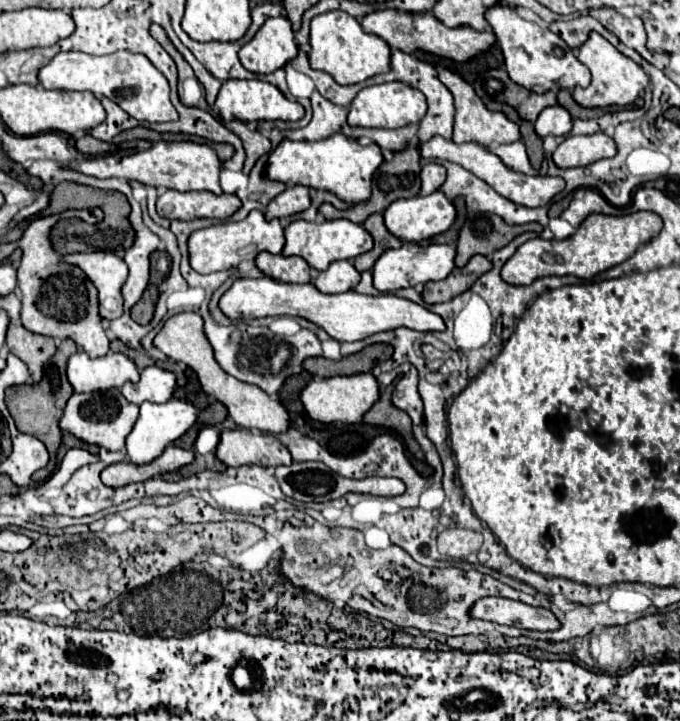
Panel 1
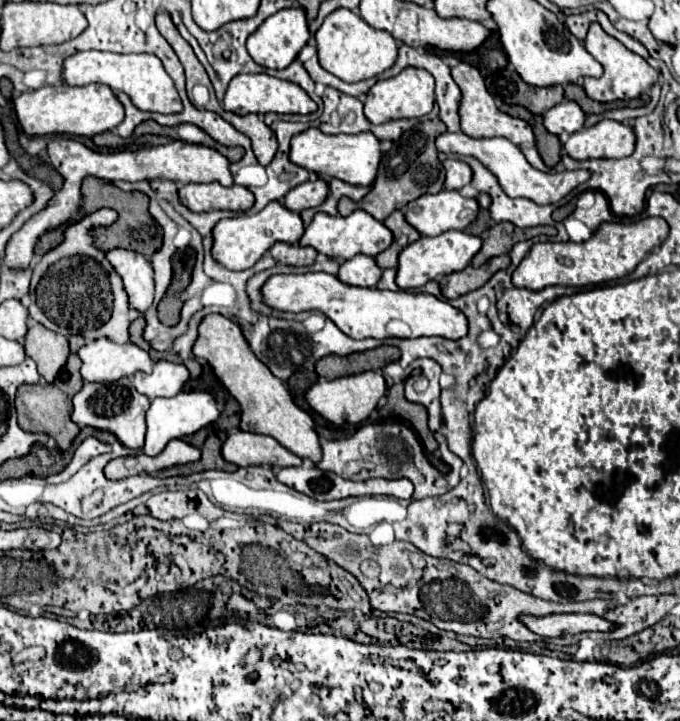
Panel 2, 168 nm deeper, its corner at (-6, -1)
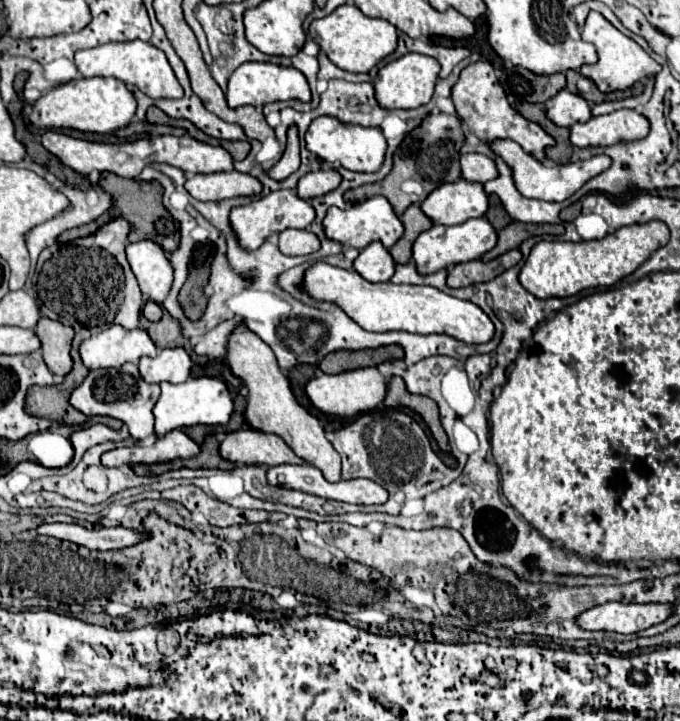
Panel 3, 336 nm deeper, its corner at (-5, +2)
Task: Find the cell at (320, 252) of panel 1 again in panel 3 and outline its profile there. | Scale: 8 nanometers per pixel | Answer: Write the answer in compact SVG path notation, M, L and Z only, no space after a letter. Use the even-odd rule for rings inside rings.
M376 195L364 203L356 203L350 209L338 209L338 207L330 207L324 219L324 231L328 235L328 239L338 241L342 245L350 245L356 249L364 249L366 245L370 245L372 241L382 241L384 247L392 247L404 233L404 225L398 219L398 215L394 213L390 201L382 195Z

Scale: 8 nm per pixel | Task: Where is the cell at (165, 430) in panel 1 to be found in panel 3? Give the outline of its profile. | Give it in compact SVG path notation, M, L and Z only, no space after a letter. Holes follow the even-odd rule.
M190 377L184 383L162 383L162 393L160 399L154 407L154 417L156 417L156 435L166 435L172 429L180 427L190 427L190 425L226 425L230 415L234 411L232 397L228 393L228 387L222 379L214 377Z

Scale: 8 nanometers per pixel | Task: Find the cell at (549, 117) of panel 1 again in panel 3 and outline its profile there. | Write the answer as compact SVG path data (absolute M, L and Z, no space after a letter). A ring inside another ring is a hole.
M562 89L556 97L550 99L546 113L548 113L548 119L560 127L584 123L592 117L588 101L576 93L570 93L568 89Z

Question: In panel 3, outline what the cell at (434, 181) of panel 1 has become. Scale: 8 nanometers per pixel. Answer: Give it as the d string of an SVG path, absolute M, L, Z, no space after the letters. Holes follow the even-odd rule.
M480 153L460 155L460 165L462 165L462 177L466 181L486 183L486 181L498 177L498 167L496 167L494 159L480 155Z

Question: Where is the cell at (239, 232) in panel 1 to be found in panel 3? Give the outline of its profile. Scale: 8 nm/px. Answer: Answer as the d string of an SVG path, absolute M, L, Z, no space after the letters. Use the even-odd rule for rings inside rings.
M278 189L278 191L272 191L270 195L266 197L260 197L252 203L246 203L246 205L238 205L232 209L230 213L230 221L232 221L232 227L240 239L240 245L248 251L254 251L258 249L264 239L268 239L268 235L272 231L284 231L288 227L292 229L306 229L310 227L310 223L314 221L316 213L314 213L314 207L310 205L310 201L304 201L298 197L296 191L292 189Z

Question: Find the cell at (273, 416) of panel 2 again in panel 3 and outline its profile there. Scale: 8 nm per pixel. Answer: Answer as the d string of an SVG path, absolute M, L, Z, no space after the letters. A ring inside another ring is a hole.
M240 325L228 343L228 363L232 367L232 373L240 377L248 387L248 405L246 405L246 421L250 427L280 435L292 451L302 457L306 463L318 467L328 481L340 481L340 455L332 447L332 443L326 439L324 427L316 417L312 417L294 397L288 379L280 373L276 357L272 349L256 337L252 331L248 331L244 325Z

